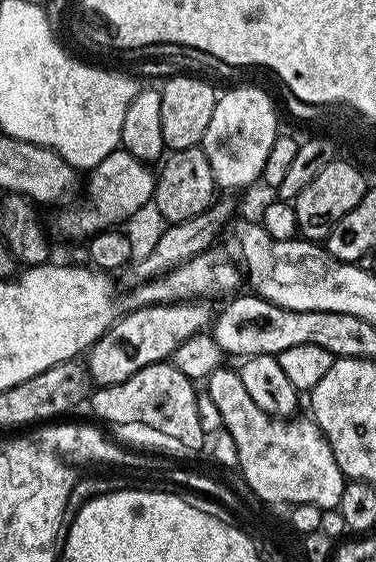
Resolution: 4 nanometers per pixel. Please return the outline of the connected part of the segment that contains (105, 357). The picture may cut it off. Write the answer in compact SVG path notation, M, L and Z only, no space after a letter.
M198 298L171 304L149 304L146 308L126 311L126 316L124 313L89 349L87 367L90 381L97 386L127 382L131 374L139 374L139 370L143 370L148 364L168 361L173 351L187 342L187 338L210 327L215 308L209 304L212 303L208 299Z

